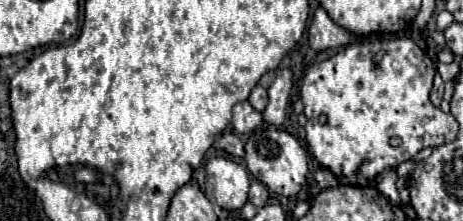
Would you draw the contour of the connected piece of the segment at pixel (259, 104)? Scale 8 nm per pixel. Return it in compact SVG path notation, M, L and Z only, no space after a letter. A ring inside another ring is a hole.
M256 86L256 88L250 92L248 102L250 102L258 112L262 112L262 110L266 108L266 102L268 102L268 94L266 94L266 90L264 90L262 86Z

